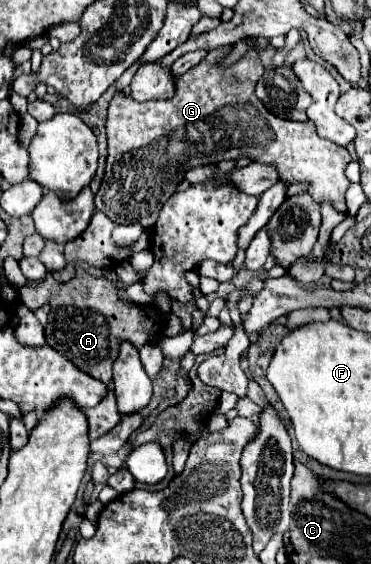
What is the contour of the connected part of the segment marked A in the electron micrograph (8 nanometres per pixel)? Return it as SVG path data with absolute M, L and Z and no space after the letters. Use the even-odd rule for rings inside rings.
M78 268L76 276L66 284L58 284L50 274L46 274L40 284L24 284L18 288L18 296L24 304L28 304L28 300L38 300L36 304L50 302L48 322L44 326L46 344L64 354L64 358L68 358L78 370L104 384L112 382L112 362L118 356L122 340L130 340L140 348L146 342L158 342L166 330L164 316L158 310L152 306L142 308L136 304L122 304L110 280L90 276L82 268Z

